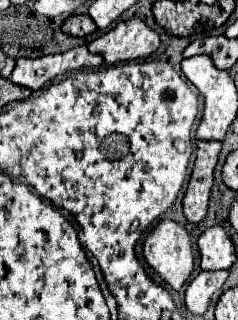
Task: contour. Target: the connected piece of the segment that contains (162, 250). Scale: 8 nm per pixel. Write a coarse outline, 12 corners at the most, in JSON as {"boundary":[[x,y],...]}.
{"boundary":[[160,220],[144,258],[170,288],[194,270],[190,234]]}

